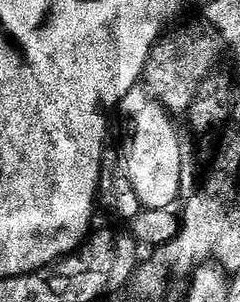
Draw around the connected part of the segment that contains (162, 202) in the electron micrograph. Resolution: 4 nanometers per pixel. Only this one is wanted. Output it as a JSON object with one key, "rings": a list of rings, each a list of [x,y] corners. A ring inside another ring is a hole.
{"rings":[[[146,86],[134,87],[127,94],[125,108],[127,115],[131,118],[131,144],[127,147],[127,167],[125,174],[130,179],[133,189],[137,193],[142,206],[149,210],[165,210],[174,208],[175,202],[180,202],[181,196],[179,186],[181,185],[181,167],[185,162],[183,145],[179,141],[179,131],[175,128],[176,120],[170,111],[151,93]]]}

